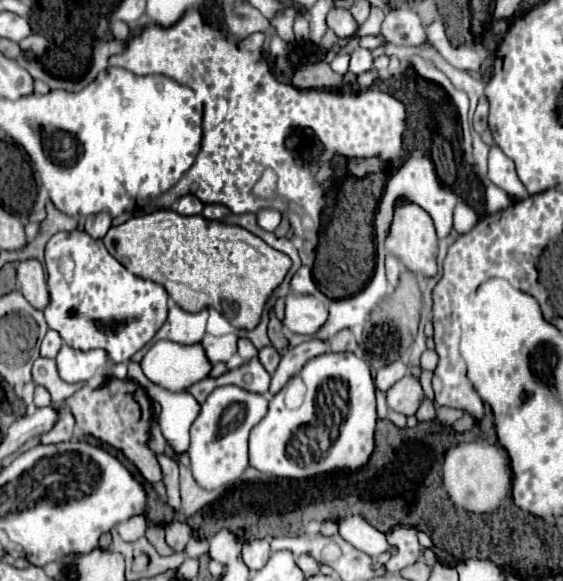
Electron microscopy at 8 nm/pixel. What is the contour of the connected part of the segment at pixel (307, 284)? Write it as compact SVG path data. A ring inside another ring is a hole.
M302 266L302 268L296 272L296 276L292 278L290 288L292 288L292 292L296 292L296 294L314 294L314 292L318 290L318 286L316 286L316 282L314 282L314 278L312 278L312 270L310 270L308 266Z

